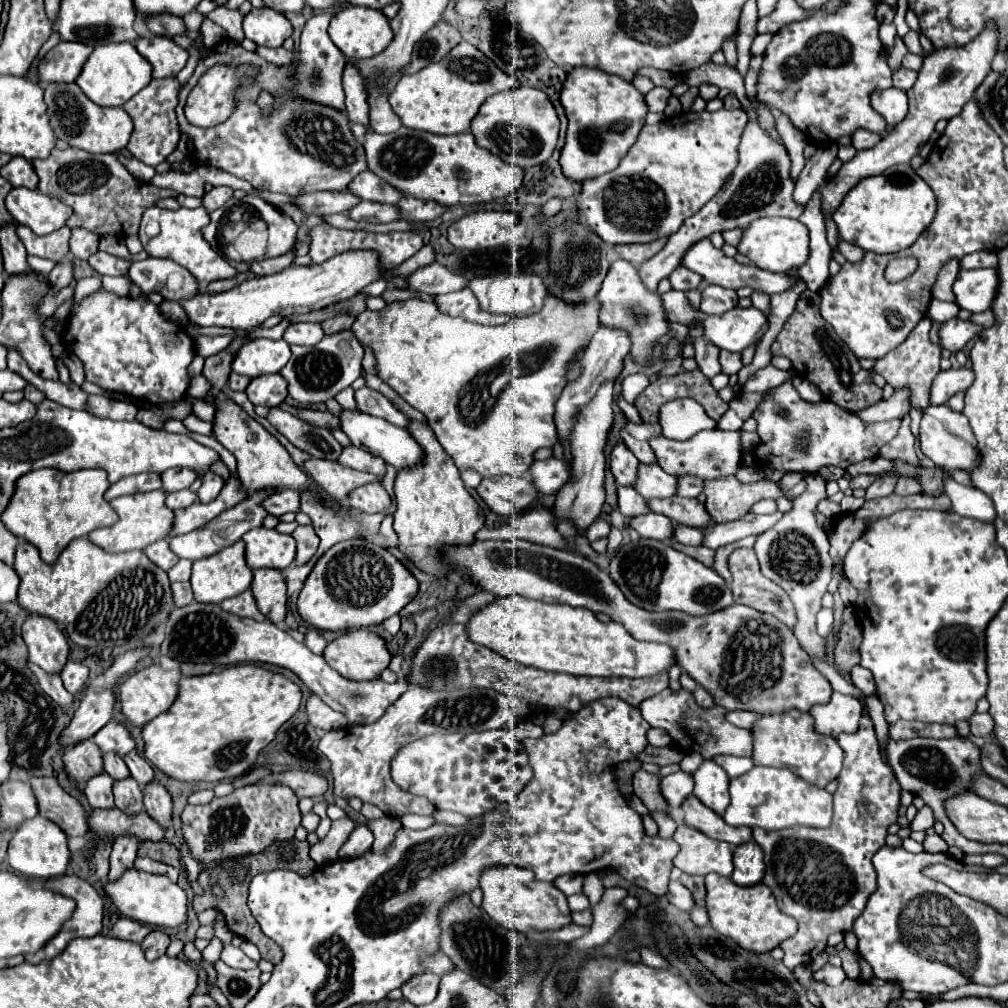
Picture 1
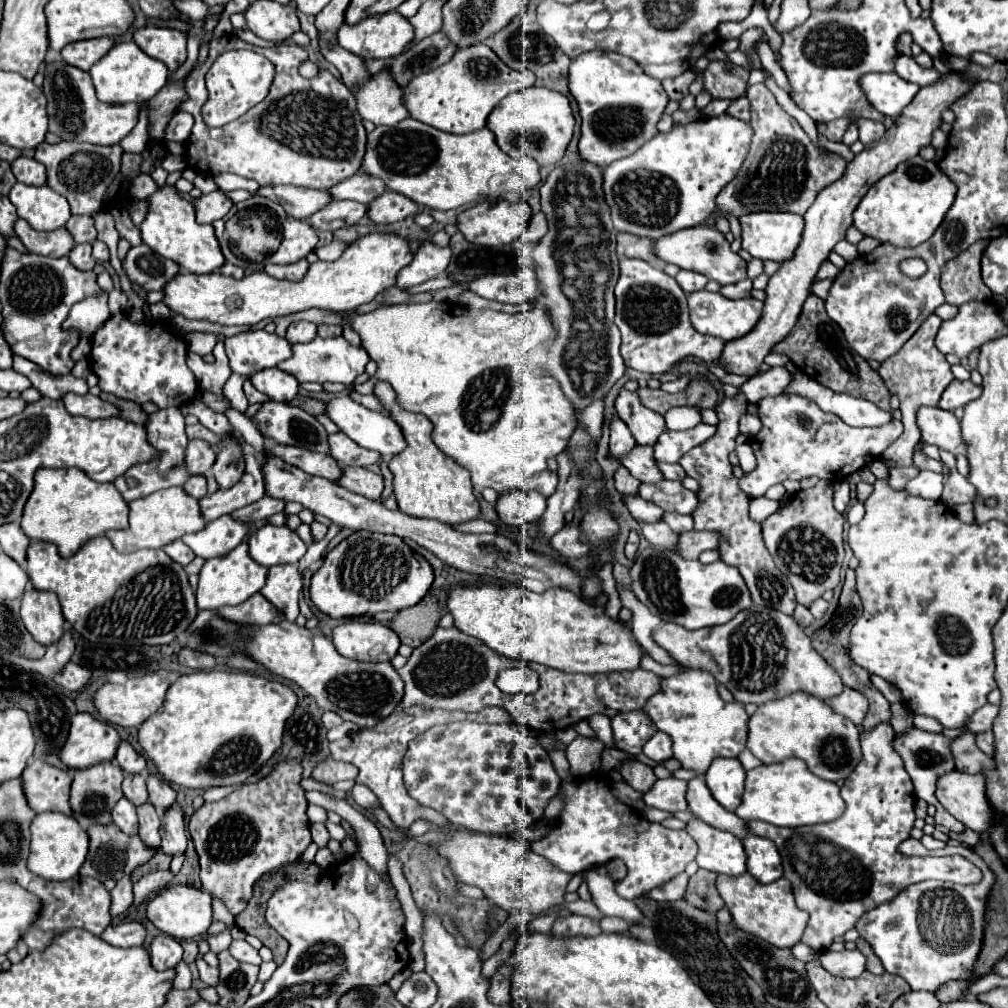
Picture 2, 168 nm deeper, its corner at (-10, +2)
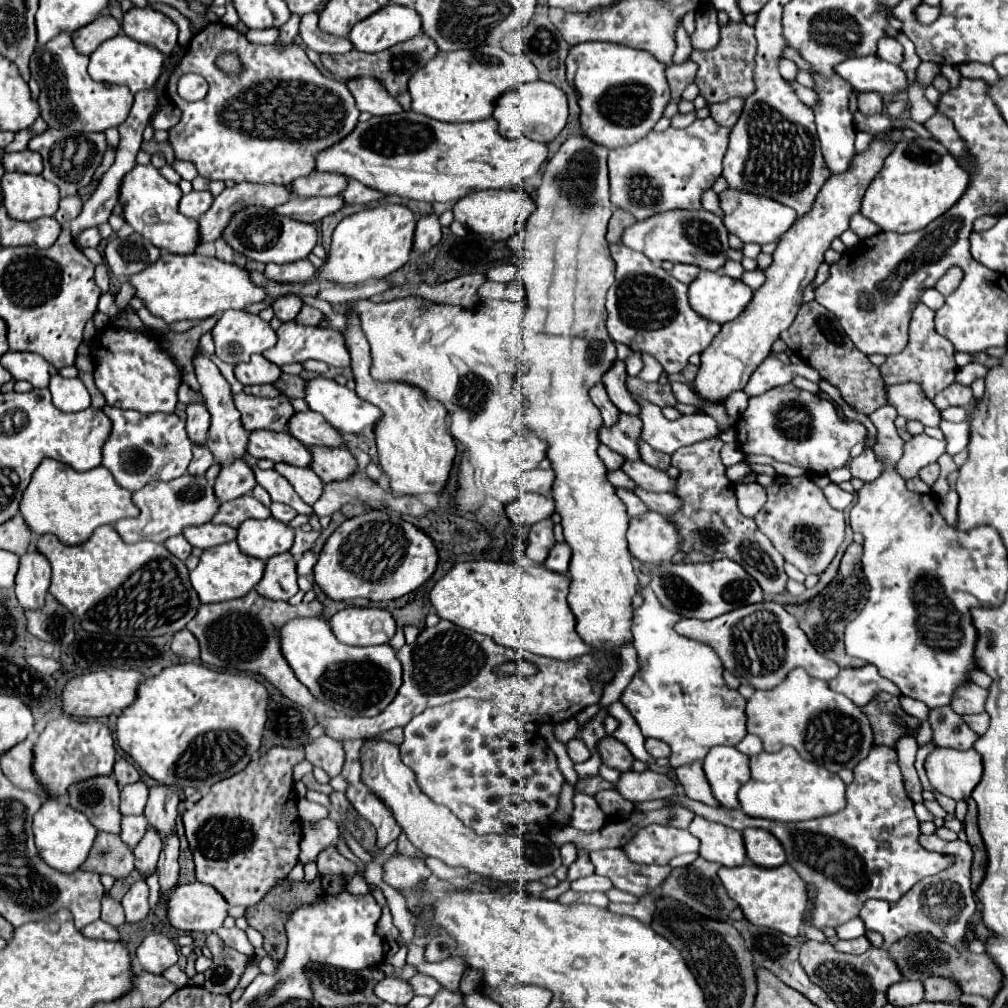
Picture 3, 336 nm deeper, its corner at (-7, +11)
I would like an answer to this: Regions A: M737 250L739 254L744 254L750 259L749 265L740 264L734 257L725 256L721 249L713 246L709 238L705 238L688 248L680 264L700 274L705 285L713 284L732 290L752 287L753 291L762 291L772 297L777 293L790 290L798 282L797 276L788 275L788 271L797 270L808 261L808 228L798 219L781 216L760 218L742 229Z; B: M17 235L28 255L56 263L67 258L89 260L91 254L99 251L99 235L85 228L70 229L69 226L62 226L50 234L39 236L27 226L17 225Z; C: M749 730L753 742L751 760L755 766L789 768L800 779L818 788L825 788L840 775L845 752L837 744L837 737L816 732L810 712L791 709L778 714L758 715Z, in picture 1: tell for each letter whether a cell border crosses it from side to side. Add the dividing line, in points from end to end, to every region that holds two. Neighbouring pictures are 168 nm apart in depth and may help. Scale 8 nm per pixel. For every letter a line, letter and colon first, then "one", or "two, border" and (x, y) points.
A: two, border (750, 263), (764, 270), (787, 273)
B: two, border (71, 229), (68, 241), (68, 254), (70, 257)
C: one

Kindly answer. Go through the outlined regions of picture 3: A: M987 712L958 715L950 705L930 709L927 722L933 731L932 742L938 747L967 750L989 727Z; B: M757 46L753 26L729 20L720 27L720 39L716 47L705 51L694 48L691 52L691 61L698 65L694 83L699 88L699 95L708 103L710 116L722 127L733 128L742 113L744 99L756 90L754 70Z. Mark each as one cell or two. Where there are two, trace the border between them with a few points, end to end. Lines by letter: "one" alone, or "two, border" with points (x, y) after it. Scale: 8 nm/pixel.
A: two, border (962, 716), (962, 720), (979, 736)
B: two, border (743, 100), (739, 97), (734, 97), (708, 105)

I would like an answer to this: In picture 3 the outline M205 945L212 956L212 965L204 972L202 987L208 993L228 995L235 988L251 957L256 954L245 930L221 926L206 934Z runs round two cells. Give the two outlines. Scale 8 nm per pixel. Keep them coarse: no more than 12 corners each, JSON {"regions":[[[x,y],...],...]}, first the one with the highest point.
{"regions":[[[221,926],[214,931],[224,945],[248,955],[256,954],[245,930]],[[214,932],[205,945],[212,965],[204,972],[208,993],[228,995],[250,957],[223,944]]]}

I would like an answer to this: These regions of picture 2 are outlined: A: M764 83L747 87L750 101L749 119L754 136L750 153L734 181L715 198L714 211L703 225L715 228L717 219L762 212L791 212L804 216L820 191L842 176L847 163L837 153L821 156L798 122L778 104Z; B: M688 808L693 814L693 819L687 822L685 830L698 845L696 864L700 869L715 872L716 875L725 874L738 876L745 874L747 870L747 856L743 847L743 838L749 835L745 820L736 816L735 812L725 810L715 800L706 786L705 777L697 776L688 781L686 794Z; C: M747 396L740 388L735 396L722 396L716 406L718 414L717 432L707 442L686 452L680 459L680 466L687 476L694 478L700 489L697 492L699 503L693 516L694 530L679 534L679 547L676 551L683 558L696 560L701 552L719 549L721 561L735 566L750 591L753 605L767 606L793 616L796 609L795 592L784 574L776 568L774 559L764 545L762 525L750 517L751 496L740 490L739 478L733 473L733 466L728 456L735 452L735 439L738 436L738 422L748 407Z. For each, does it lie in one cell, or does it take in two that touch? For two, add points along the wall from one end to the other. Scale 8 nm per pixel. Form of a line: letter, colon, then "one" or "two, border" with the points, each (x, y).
A: one
B: two, border (694, 818), (702, 819), (708, 824), (728, 831), (742, 839)
C: two, border (694, 529), (717, 529), (722, 537), (719, 548)

